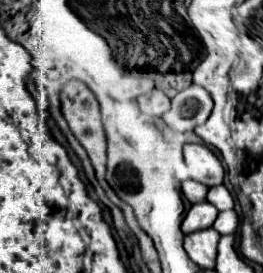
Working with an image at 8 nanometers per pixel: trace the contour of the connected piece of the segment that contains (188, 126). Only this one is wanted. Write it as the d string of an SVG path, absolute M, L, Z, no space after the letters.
M196 85L180 91L172 99L172 107L164 113L164 123L174 131L192 131L196 125L202 125L212 111L212 97Z

